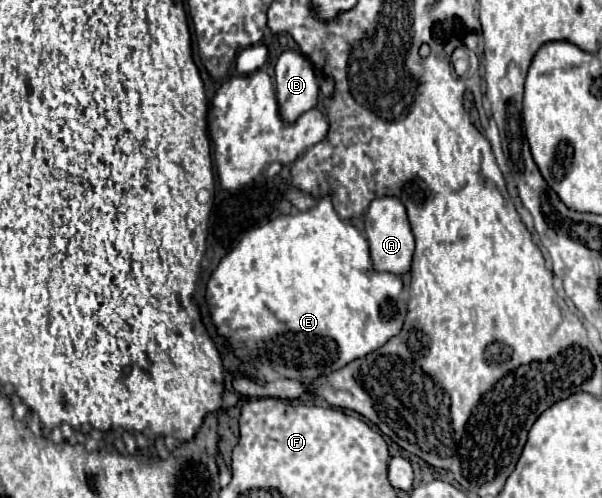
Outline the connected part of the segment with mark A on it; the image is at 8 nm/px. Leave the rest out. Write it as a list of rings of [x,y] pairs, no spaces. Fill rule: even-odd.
[[[380,197],[374,199],[366,213],[366,237],[370,243],[370,259],[376,271],[390,271],[402,275],[410,271],[412,253],[414,253],[414,235],[406,217],[406,209],[398,197]]]

